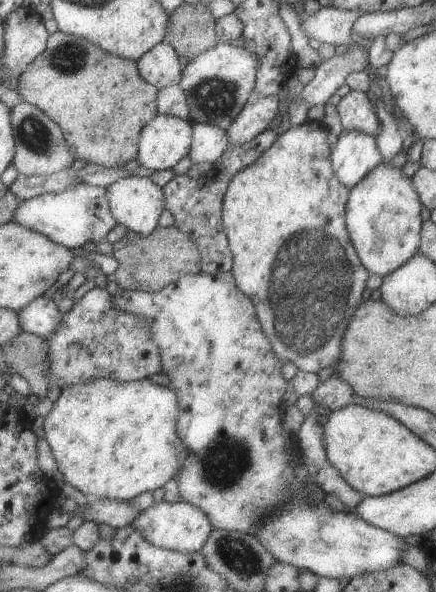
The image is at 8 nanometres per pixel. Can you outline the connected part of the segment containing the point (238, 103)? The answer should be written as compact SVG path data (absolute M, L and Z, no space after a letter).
M219 43L189 61L179 85L187 93L191 109L190 121L217 125L228 133L257 88L257 73L260 67L260 58L253 51L227 43Z

